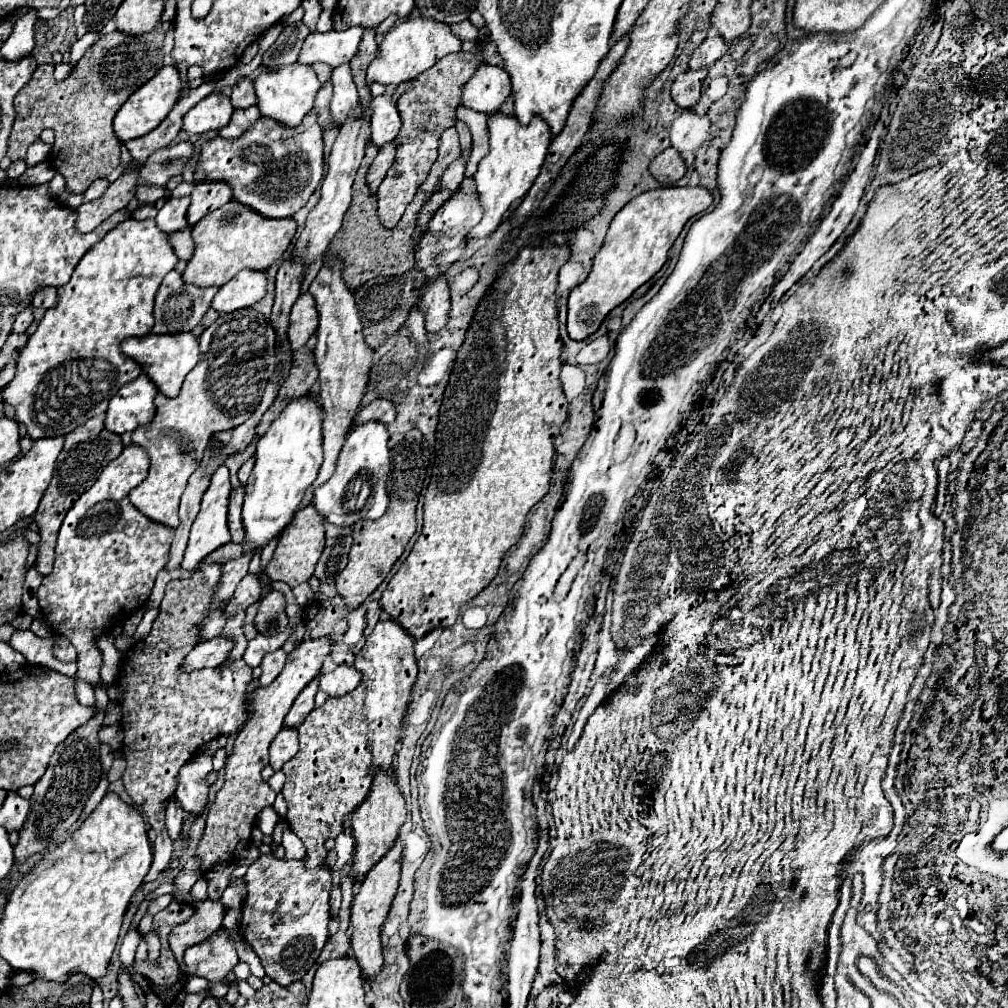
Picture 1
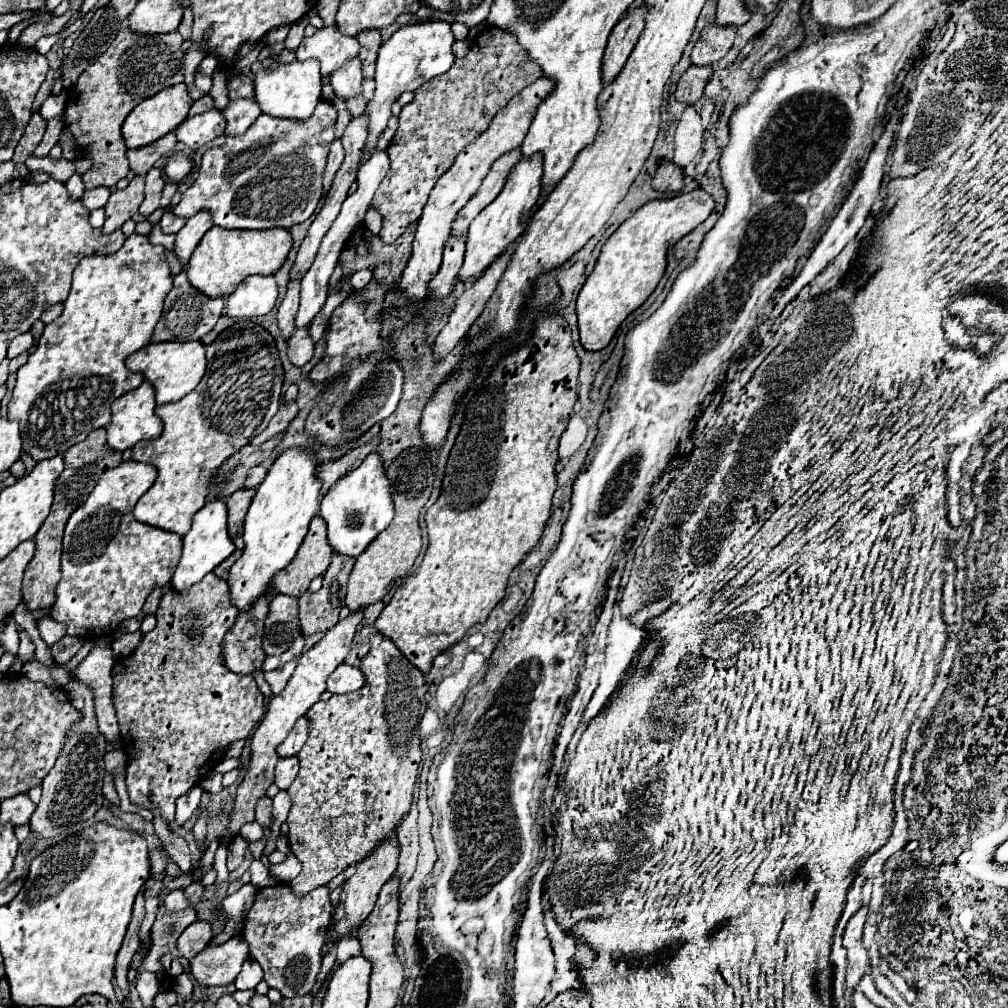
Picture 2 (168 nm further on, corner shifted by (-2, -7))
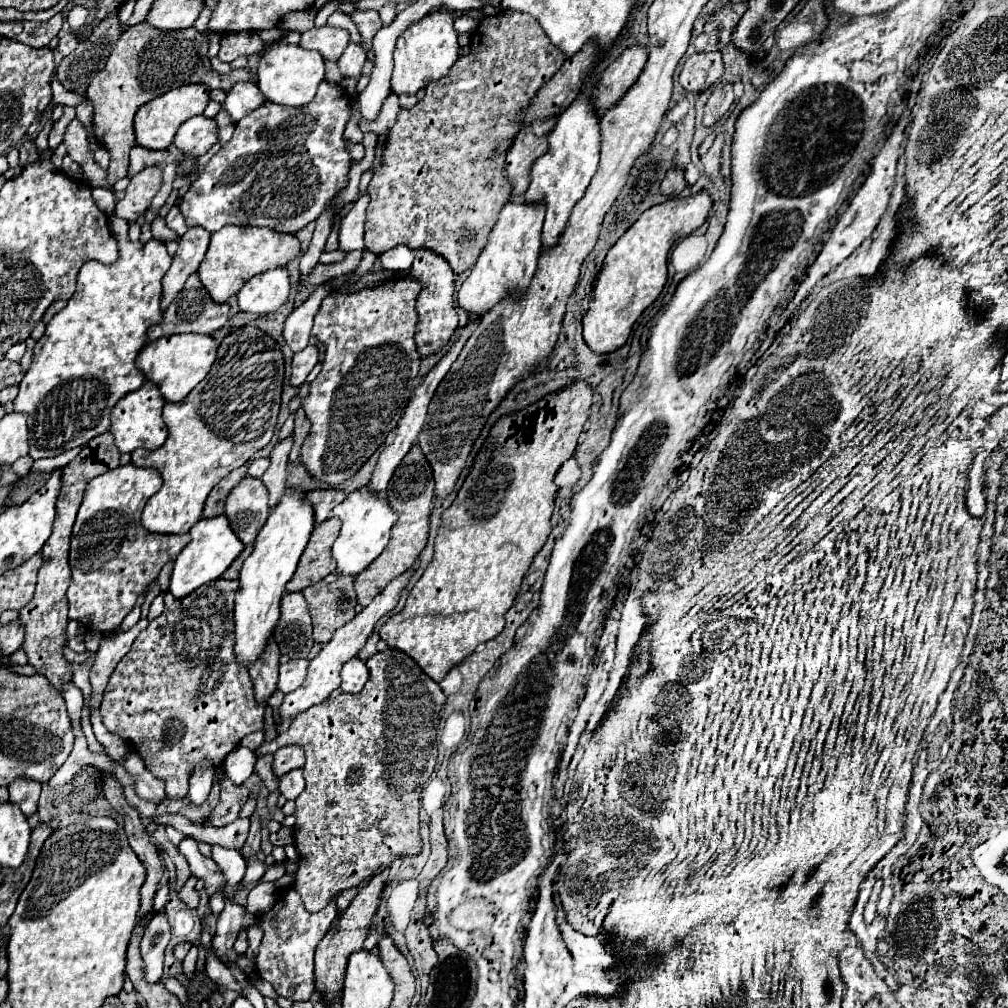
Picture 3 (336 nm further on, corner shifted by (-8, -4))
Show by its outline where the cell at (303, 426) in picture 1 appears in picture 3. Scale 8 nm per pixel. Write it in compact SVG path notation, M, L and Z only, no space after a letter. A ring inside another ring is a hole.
M285 490L279 504L271 510L265 526L261 528L253 554L245 560L239 576L239 590L235 594L235 656L237 662L249 668L265 650L279 616L285 584L293 578L297 562L313 532L313 508L303 500L303 492Z

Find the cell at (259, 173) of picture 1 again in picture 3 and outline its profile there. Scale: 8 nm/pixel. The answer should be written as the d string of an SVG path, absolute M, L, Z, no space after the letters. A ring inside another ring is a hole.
M321 82L313 102L297 108L287 108L265 100L253 114L247 114L235 124L233 138L209 160L189 192L181 198L181 214L187 226L201 226L207 232L217 232L227 224L235 226L267 226L277 232L295 234L309 222L317 220L327 204L347 186L351 156L343 130L351 118L351 100L341 86Z

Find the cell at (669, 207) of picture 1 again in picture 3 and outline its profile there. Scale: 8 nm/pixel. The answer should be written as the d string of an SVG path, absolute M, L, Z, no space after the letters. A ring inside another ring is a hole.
M703 192L687 198L671 198L641 214L641 218L617 240L603 262L601 274L595 282L595 294L583 316L583 338L593 352L615 352L627 342L633 324L655 302L667 282L667 256L671 246L681 236L703 226L711 206L711 196Z

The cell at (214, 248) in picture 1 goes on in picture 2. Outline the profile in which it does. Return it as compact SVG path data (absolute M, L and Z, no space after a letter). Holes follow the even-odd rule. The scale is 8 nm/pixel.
M211 227L187 263L187 279L195 289L207 293L207 297L225 297L237 289L237 285L249 275L275 275L285 263L293 237L287 229L263 229L263 231L243 231L243 229L223 229Z

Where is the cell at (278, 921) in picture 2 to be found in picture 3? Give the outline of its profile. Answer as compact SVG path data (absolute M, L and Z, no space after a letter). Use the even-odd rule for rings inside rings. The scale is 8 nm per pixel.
M287 890L277 904L259 918L259 926L263 928L265 936L259 946L259 954L255 958L255 968L259 978L269 982L279 996L285 996L293 1002L299 1000L311 1000L315 992L313 982L313 956L323 940L323 936L329 932L333 920L337 918L335 900L329 902L329 906L317 914L309 914L297 894L297 890Z

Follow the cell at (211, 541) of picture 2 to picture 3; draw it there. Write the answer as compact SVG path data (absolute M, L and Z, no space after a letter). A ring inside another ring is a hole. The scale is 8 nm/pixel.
M217 516L217 518L201 518L193 528L191 528L191 542L183 548L183 552L177 556L175 560L175 568L173 574L169 578L169 592L175 598L185 598L189 596L193 590L197 590L199 586L213 582L217 578L221 578L221 574L233 564L233 560L243 552L243 542L235 536L235 532L231 530L229 522L225 516Z

